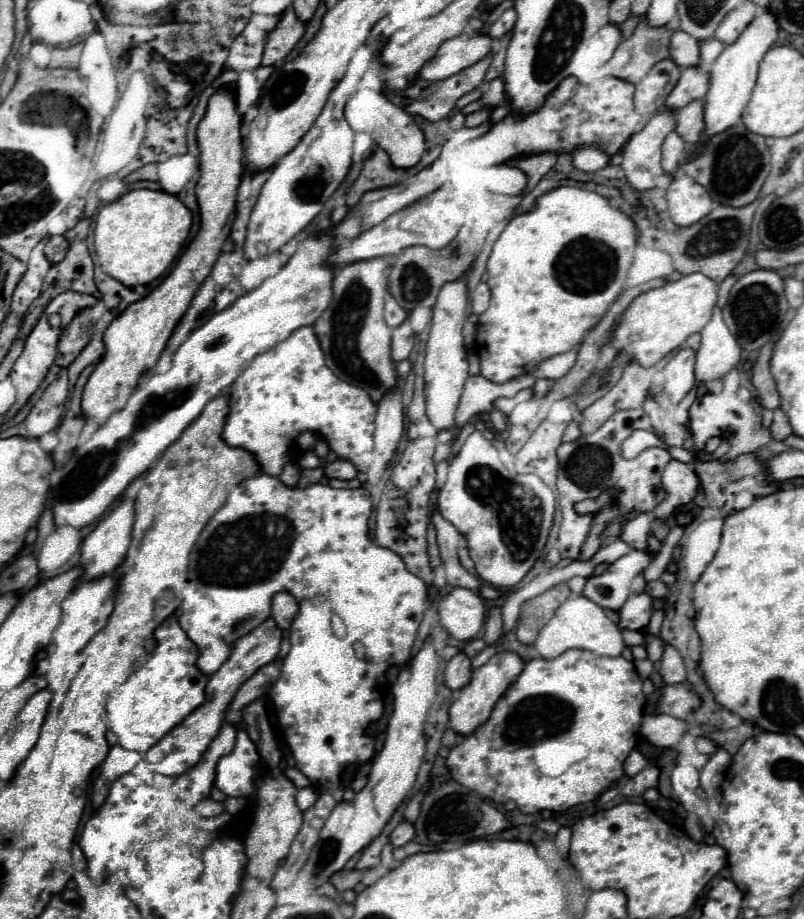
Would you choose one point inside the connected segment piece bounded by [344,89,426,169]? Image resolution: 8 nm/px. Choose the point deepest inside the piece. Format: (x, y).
(391, 128)

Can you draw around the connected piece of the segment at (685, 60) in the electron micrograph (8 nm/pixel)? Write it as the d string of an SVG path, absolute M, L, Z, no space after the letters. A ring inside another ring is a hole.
M676 29L670 41L670 57L680 65L680 67L690 67L698 65L700 53L698 53L698 41L692 39L692 35Z

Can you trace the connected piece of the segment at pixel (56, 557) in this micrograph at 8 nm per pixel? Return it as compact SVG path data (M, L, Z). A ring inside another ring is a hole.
M56 527L52 535L44 541L42 551L38 553L38 569L40 571L54 571L62 567L76 551L80 549L80 529L76 527Z

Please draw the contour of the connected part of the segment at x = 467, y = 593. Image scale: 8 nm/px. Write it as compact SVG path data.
M452 589L452 593L438 603L438 615L441 626L452 637L470 641L480 633L484 625L484 599L470 589Z

